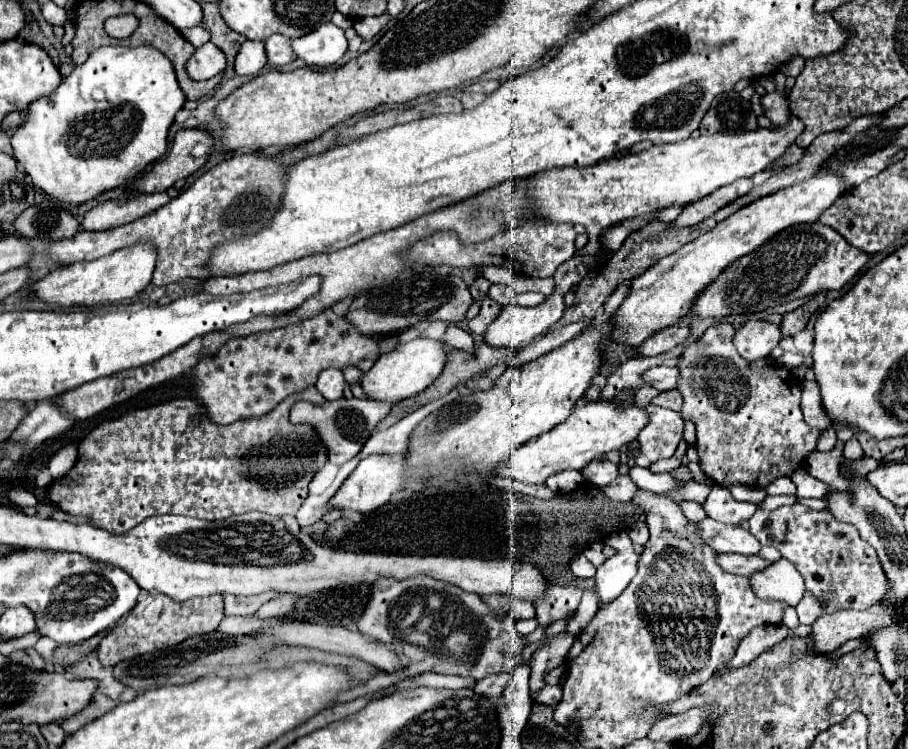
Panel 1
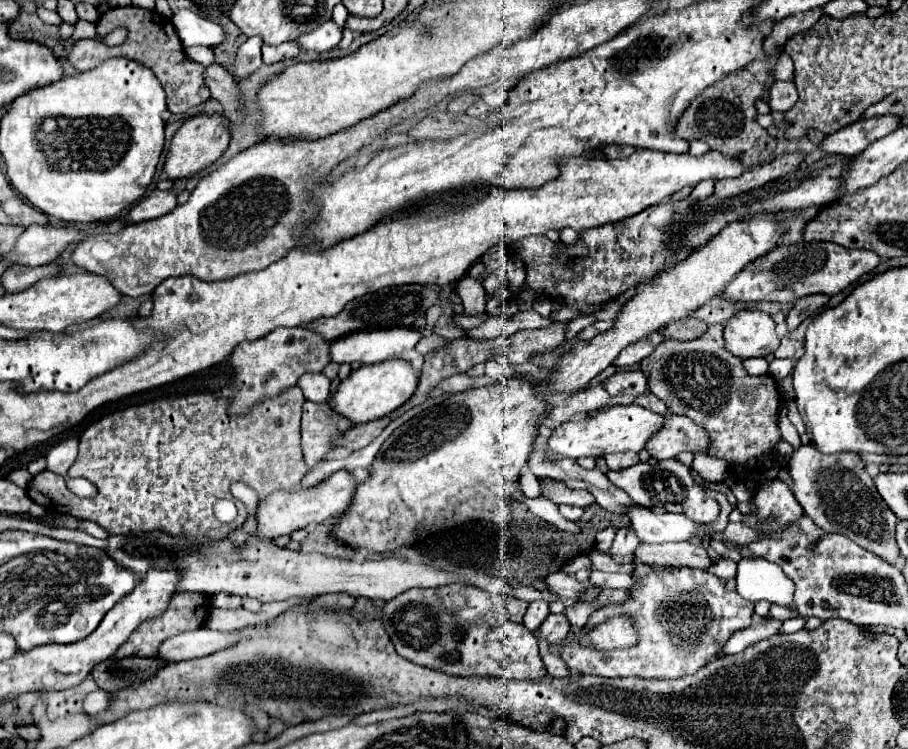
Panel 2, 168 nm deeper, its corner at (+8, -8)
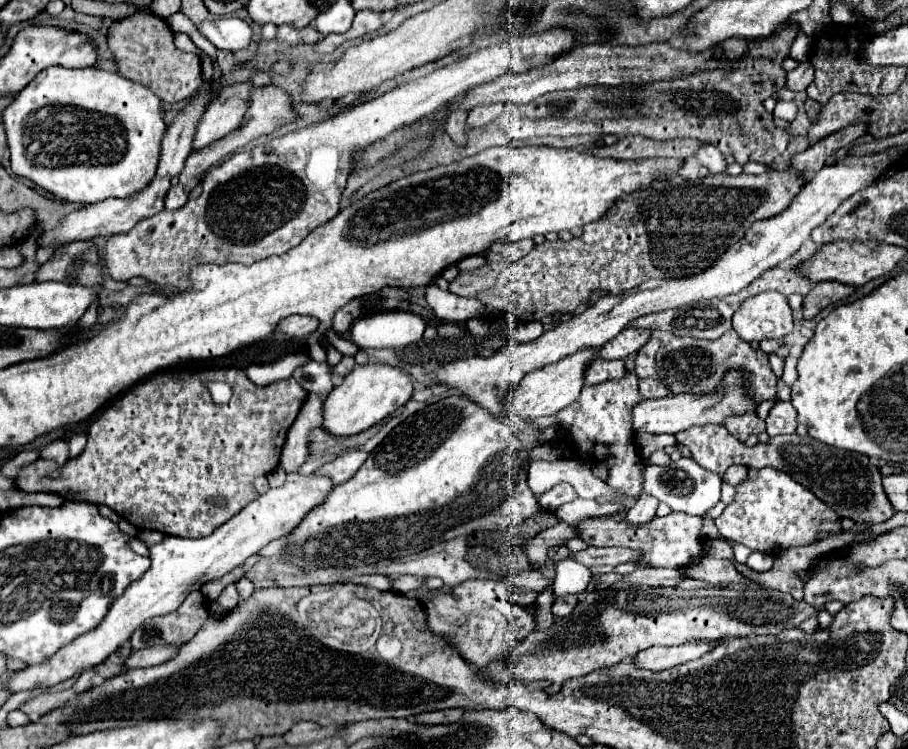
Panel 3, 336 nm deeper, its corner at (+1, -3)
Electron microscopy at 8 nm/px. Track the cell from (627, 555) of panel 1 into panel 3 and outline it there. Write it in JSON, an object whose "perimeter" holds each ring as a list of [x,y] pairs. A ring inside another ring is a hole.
{"perimeter":[[[641,495],[637,499],[637,503],[627,511],[627,521],[629,523],[647,523],[655,517],[655,509],[657,509],[659,501],[653,495]]]}

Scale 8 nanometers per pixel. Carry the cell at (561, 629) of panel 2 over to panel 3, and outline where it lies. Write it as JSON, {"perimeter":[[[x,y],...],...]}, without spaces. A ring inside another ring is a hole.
{"perimeter":[[[563,595],[563,597],[557,597],[557,599],[553,601],[553,615],[559,615],[559,617],[569,615],[571,609],[575,607],[575,603],[577,603],[577,595]]]}

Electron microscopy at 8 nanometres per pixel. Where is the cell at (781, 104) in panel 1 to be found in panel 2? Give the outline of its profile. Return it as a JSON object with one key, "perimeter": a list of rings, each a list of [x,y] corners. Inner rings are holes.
{"perimeter":[[[774,82],[768,92],[768,106],[772,112],[786,112],[798,100],[796,86],[792,82]]]}

